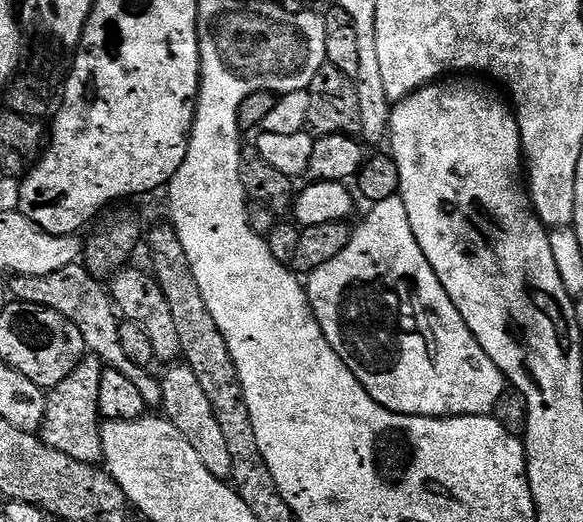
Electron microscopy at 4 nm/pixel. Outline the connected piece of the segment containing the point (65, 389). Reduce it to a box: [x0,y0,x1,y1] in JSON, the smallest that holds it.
[39,354,104,466]

